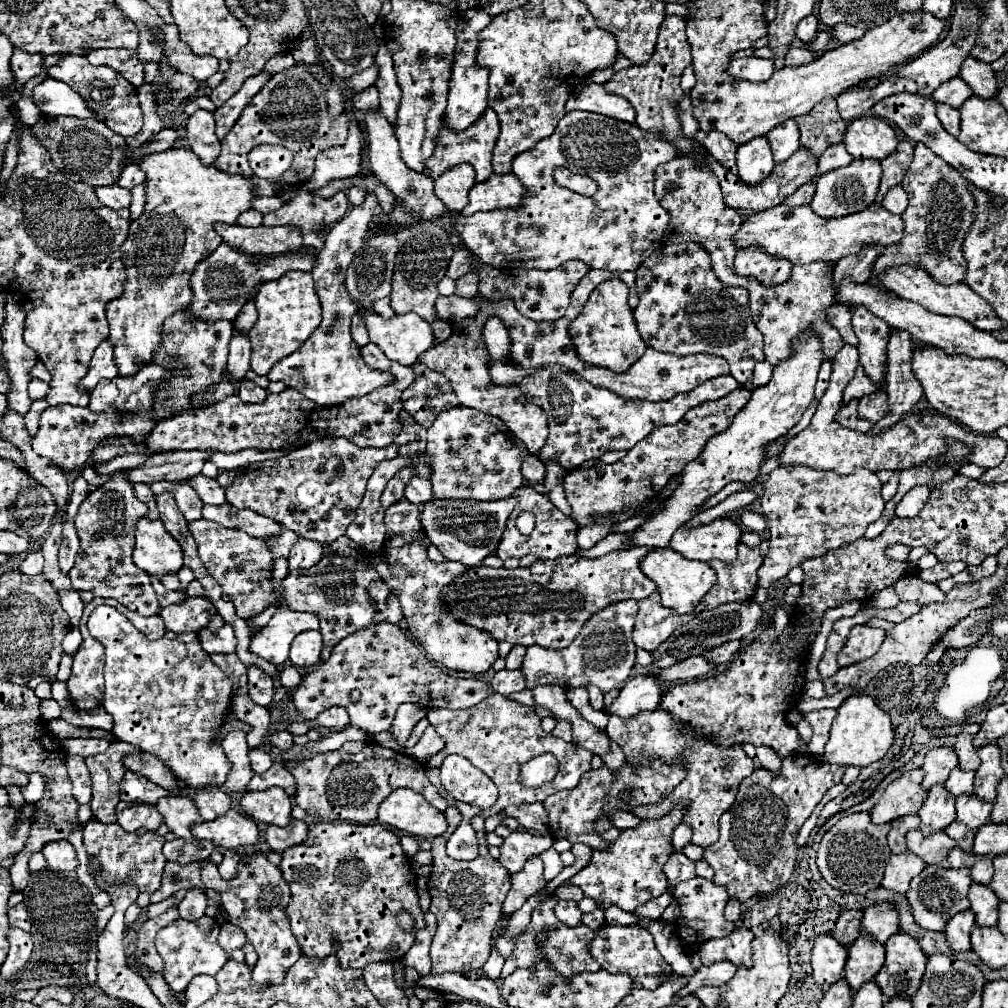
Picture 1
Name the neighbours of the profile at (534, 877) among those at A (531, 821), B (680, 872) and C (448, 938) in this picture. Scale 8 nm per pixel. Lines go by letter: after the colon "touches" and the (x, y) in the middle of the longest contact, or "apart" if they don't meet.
A: apart
B: apart
C: touches (506, 894)

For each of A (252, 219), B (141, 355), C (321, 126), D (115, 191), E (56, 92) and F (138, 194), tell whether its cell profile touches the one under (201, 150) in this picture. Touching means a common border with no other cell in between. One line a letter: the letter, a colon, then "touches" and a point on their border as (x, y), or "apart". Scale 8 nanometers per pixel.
A: apart
B: touches (198, 156)
C: touches (219, 153)
D: apart
E: apart
F: apart

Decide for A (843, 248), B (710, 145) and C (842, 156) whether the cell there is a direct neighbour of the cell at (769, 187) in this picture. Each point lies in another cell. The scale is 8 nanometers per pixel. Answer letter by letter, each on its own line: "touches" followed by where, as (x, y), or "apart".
A: touches (764, 209)
B: touches (722, 165)
C: touches (817, 165)

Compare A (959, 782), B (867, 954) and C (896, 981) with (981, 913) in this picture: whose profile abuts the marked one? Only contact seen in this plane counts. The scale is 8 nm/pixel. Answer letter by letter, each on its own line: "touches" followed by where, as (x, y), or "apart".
A: apart
B: apart
C: apart

